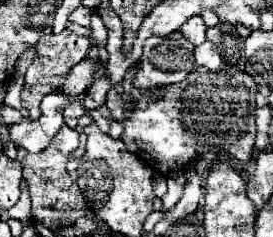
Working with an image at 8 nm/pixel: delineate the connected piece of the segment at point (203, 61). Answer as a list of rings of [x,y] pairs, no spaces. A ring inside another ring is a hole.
[[[203,42],[201,46],[197,46],[197,48],[193,50],[193,56],[195,56],[195,66],[193,66],[193,68],[203,66],[203,68],[213,70],[213,72],[225,68],[225,64],[223,64],[217,48],[215,48],[211,42]]]

